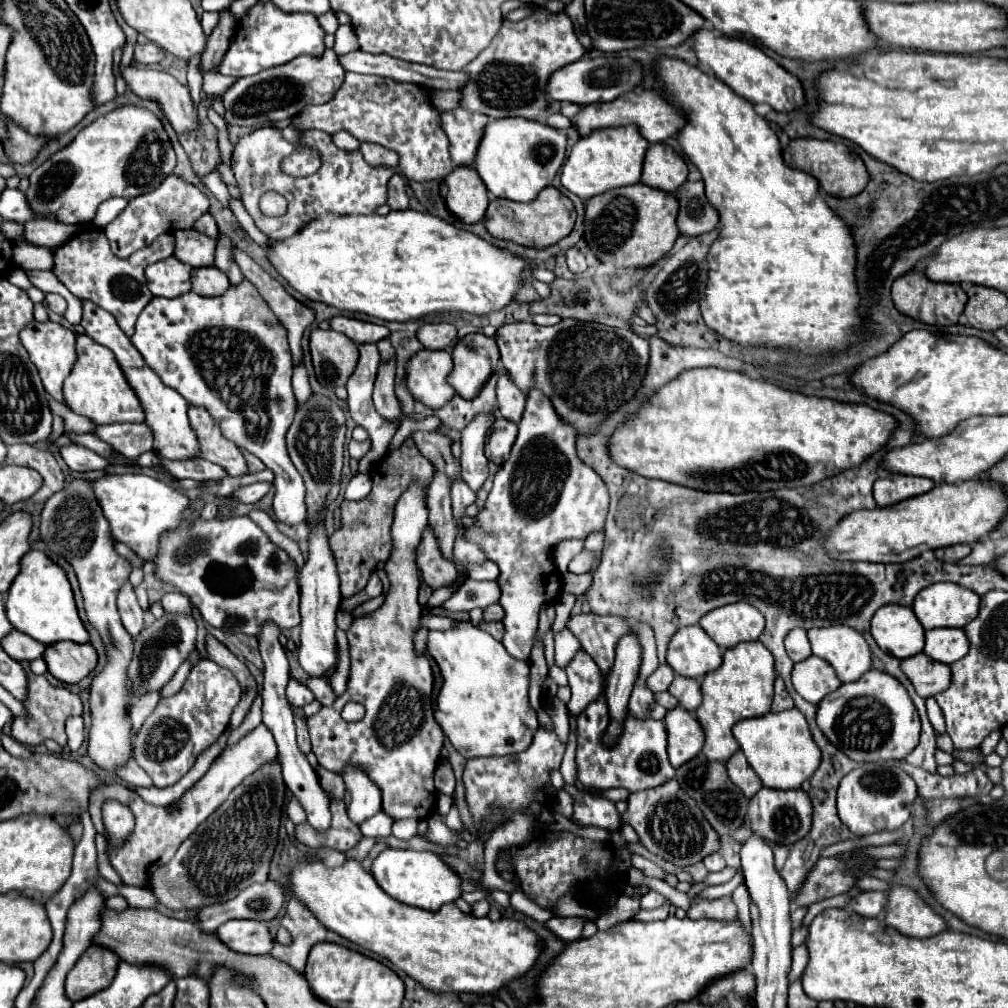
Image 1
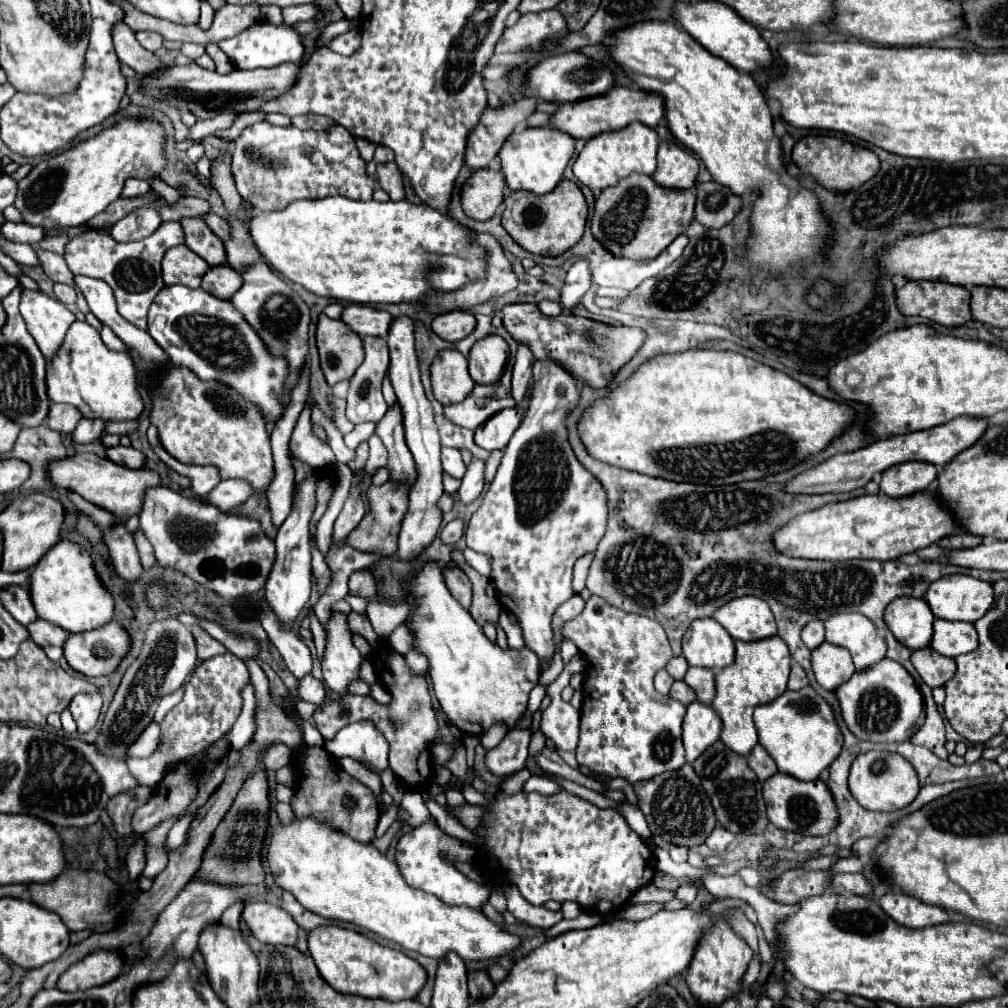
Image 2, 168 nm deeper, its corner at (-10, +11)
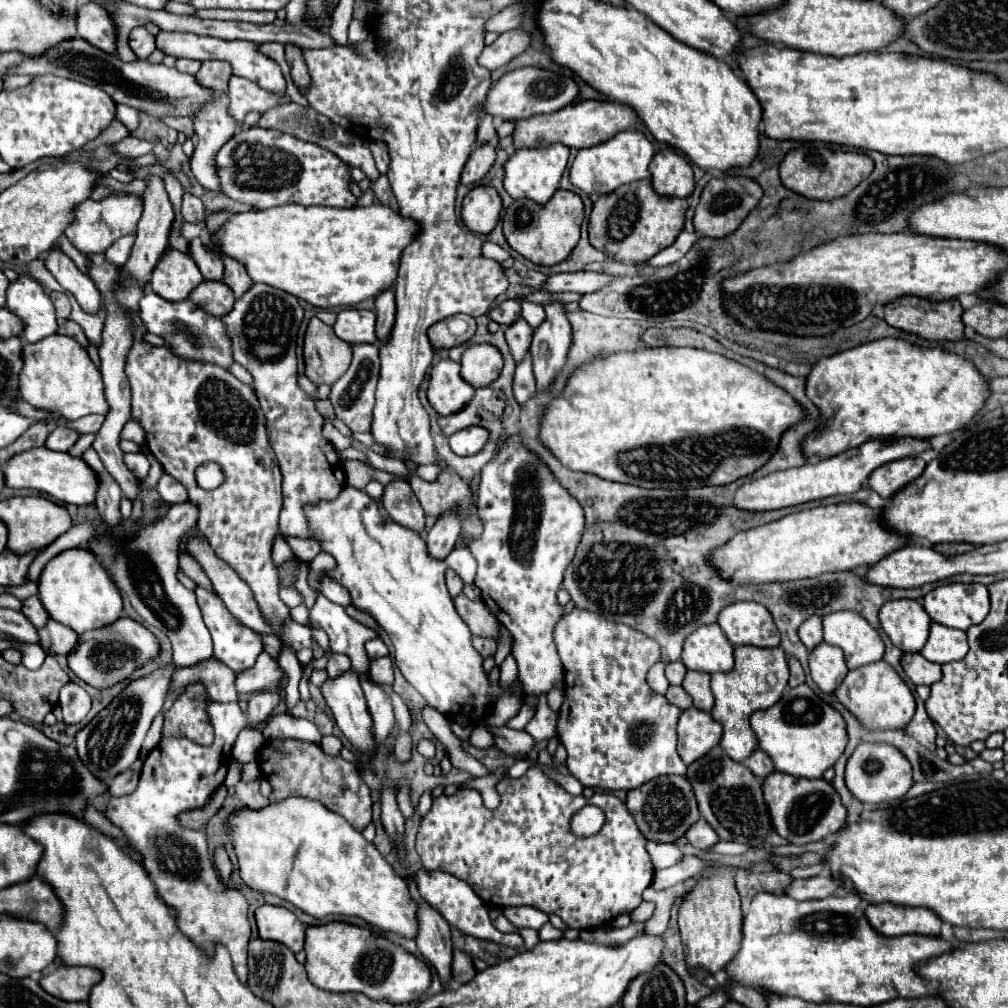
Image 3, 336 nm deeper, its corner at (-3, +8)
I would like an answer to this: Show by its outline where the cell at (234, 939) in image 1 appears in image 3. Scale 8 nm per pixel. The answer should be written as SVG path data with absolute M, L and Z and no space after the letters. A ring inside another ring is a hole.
M261 905L255 911L255 921L259 929L259 939L271 939L283 943L293 953L299 953L303 949L305 929L289 909Z

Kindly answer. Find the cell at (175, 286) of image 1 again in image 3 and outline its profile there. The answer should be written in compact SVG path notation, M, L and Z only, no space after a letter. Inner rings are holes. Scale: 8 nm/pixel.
M167 249L151 273L149 287L167 301L183 301L203 281L195 261L177 249Z

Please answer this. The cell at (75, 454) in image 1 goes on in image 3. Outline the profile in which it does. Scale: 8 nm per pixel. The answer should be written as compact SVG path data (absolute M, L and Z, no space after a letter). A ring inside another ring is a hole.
M125 453L125 465L135 473L135 477L145 479L149 473L149 461L143 453Z

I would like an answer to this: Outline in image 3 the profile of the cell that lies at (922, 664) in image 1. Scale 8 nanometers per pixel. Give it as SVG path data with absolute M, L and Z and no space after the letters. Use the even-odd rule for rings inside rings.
M903 653L901 665L915 685L933 685L941 679L941 665L927 661L921 653Z

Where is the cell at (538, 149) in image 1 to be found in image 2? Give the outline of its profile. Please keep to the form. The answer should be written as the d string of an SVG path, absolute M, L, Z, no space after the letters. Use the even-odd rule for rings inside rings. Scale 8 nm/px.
M550 126L524 128L522 134L512 134L500 150L502 174L510 190L528 190L534 194L548 194L560 182L570 158L574 156L574 138Z

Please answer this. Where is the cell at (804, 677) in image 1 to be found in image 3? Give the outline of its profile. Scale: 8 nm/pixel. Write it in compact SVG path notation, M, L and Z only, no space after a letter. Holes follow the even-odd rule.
M819 643L809 653L809 671L813 681L823 693L833 693L847 675L847 665L843 659L843 651L835 645Z

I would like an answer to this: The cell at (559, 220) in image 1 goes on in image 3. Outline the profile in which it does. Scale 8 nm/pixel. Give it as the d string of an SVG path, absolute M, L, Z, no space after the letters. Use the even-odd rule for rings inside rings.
M559 189L545 203L539 205L531 199L515 199L503 215L503 235L511 249L521 253L525 259L537 265L555 265L569 257L571 249L579 241L579 231L583 223L583 201L577 193Z

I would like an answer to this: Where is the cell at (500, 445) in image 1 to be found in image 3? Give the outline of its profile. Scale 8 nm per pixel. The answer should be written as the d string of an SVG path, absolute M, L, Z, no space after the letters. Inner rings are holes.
M467 427L449 437L451 451L457 455L475 455L489 441L489 431L483 427Z

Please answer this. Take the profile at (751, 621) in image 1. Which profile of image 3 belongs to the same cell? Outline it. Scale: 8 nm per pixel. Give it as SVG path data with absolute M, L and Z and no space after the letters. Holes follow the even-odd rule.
M737 601L721 609L717 617L719 627L733 645L777 647L779 631L775 629L771 613L753 601Z

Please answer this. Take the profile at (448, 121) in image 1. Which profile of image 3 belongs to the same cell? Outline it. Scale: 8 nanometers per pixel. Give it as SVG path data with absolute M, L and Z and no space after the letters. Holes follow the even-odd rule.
M491 143L477 145L465 163L461 183L463 185L475 185L479 179L485 177L485 173L491 169L493 163L495 163L495 147Z

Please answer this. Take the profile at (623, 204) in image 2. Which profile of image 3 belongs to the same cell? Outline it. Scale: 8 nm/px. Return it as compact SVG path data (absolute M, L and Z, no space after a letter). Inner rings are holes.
M649 179L627 183L613 193L601 195L593 203L589 217L589 241L595 249L607 253L615 261L645 263L655 253L675 241L685 223L687 201L679 197L657 195Z

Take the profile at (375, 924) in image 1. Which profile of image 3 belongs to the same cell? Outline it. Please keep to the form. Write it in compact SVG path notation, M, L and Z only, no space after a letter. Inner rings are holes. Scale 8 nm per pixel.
M291 797L281 803L271 803L261 811L237 811L229 817L229 827L233 833L241 879L253 891L277 895L315 919L323 919L327 915L359 917L379 931L397 933L405 939L417 939L419 903L411 897L407 881L393 871L373 843L365 841L363 835L351 829L343 817L329 811L319 801Z

